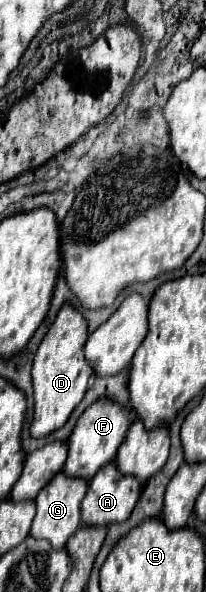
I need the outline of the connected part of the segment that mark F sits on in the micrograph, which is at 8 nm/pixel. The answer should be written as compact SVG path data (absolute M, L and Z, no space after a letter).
M99 399L93 405L89 405L83 411L83 415L77 419L77 425L67 441L69 455L67 455L63 473L67 477L89 481L105 463L111 463L115 459L117 449L123 443L127 429L129 429L129 417L119 403L111 399Z

